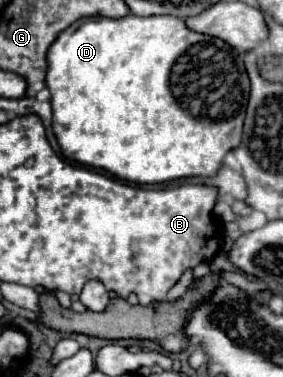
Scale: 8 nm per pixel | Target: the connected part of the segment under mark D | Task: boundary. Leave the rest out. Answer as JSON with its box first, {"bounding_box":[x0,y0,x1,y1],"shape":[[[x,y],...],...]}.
{"bounding_box":[45,16,249,184],"shape":[[[123,16],[123,18],[83,18],[69,28],[65,28],[55,42],[47,50],[47,76],[45,84],[51,92],[51,108],[53,108],[53,132],[63,150],[63,156],[69,160],[77,160],[81,164],[103,168],[117,178],[137,182],[137,184],[157,184],[169,182],[175,178],[187,176],[213,176],[223,164],[225,155],[239,146],[243,134],[243,118],[245,106],[249,98],[249,78],[243,66],[243,58],[223,40],[209,38],[205,34],[193,32],[185,20],[171,16]]]}

